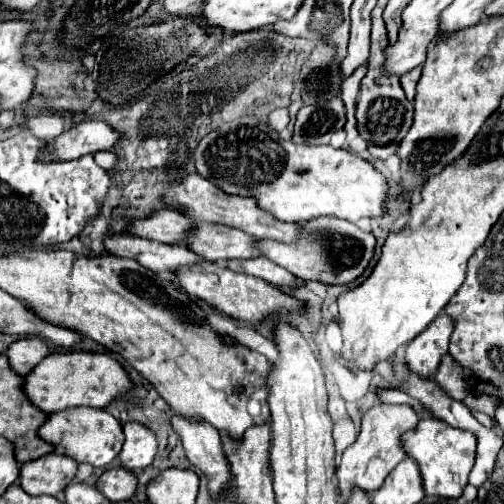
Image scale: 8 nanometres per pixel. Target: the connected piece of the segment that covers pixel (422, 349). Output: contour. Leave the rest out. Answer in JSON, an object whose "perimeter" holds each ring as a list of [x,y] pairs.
{"perimeter":[[[447,313],[437,315],[437,319],[431,325],[427,325],[427,329],[421,331],[407,347],[405,361],[411,367],[411,371],[423,377],[433,377],[439,359],[447,353],[453,329],[455,323]]]}

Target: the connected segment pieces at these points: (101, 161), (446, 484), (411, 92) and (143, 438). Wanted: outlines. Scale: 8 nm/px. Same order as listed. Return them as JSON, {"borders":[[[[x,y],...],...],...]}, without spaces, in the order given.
{"borders":[[[[101,151],[101,153],[95,153],[95,163],[107,171],[113,171],[119,163],[119,157],[113,151]]],[[[425,415],[415,429],[403,435],[403,449],[419,463],[425,493],[449,499],[459,499],[463,495],[469,471],[475,463],[475,447],[477,447],[477,437],[471,431],[451,427],[441,419],[429,415]]],[[[415,67],[401,77],[401,87],[405,89],[405,95],[409,101],[413,101],[413,97],[415,97],[415,87],[417,87],[419,77],[421,77],[421,67]]],[[[125,423],[123,433],[125,433],[125,443],[119,453],[121,465],[133,473],[139,473],[147,465],[151,465],[157,453],[157,439],[147,427],[139,423]]]]}

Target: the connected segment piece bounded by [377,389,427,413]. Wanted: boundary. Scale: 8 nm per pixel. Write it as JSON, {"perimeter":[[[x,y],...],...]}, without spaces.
{"perimeter":[[[379,389],[377,395],[379,395],[379,399],[381,399],[383,403],[407,403],[407,405],[415,405],[419,413],[427,413],[425,407],[423,407],[419,401],[413,401],[413,399],[411,399],[407,393],[403,393],[403,391],[397,391],[397,389]]]}

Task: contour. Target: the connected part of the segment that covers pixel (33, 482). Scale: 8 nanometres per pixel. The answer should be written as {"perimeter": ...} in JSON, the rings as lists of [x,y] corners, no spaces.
{"perimeter":[[[51,451],[35,461],[23,463],[19,473],[19,485],[29,495],[59,495],[63,487],[75,477],[77,463]]]}

